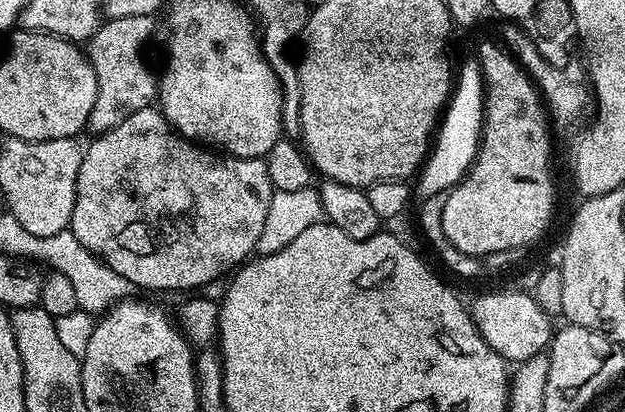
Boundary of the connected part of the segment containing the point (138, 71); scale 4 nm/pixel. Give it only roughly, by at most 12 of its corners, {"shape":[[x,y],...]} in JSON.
{"shape":[[155,16],[107,18],[85,42],[92,133],[156,103]]}

